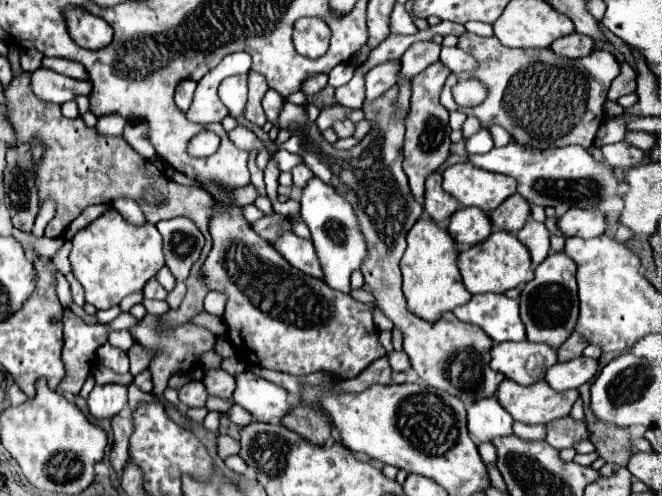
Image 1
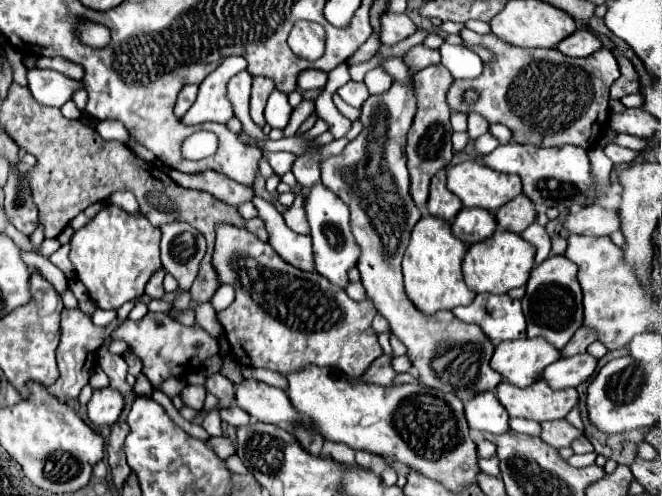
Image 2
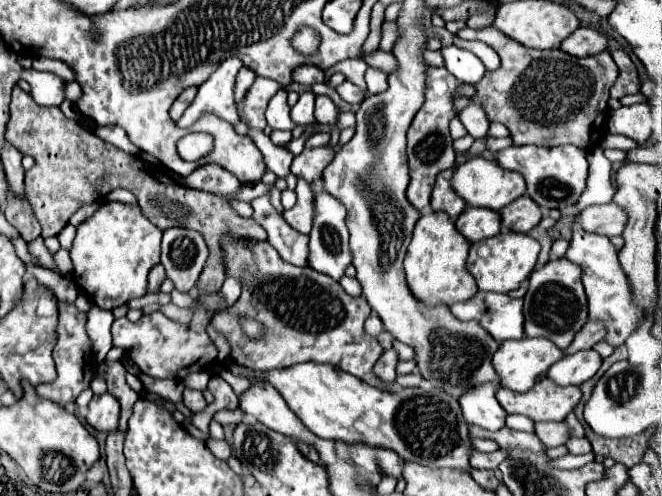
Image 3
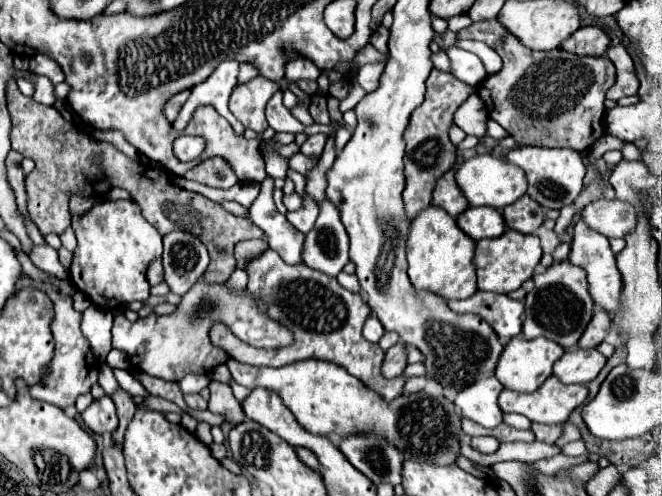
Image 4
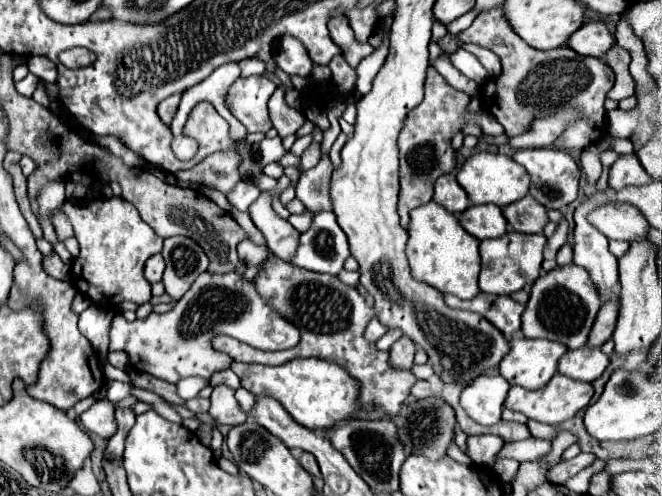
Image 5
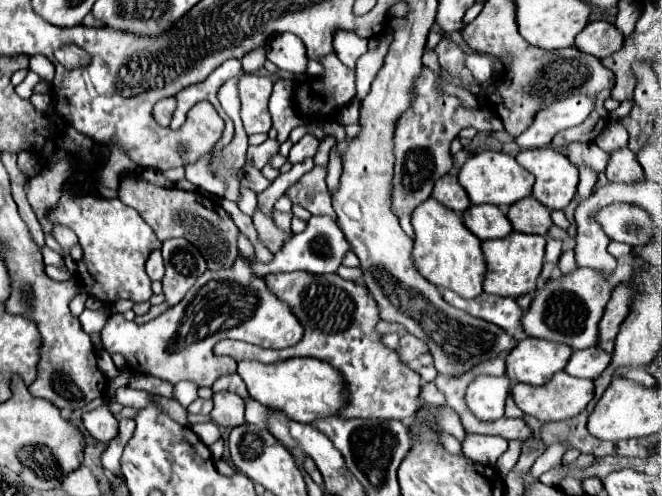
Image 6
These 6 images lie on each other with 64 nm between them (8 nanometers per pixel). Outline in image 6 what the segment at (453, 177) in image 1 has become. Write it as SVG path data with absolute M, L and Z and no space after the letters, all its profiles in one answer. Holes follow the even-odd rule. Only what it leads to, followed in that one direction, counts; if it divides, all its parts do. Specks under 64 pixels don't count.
M480 152L474 154L466 160L466 164L462 166L460 174L458 174L458 182L464 186L464 190L470 196L472 204L496 204L496 206L510 206L522 198L526 198L528 194L532 194L532 186L534 186L534 176L524 170L512 156L504 154L504 152Z

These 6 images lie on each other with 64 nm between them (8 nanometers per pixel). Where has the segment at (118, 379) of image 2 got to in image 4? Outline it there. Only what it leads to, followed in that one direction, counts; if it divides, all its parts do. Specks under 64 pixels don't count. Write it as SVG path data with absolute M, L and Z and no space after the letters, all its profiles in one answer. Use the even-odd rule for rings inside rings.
M120 388L120 392L116 392L116 396L112 396L112 400L114 400L116 408L118 408L118 418L120 418L120 426L118 426L118 430L114 432L112 438L116 440L116 444L122 446L124 432L126 432L134 412L136 412L136 404L134 404L134 398L126 390L122 390L122 388Z

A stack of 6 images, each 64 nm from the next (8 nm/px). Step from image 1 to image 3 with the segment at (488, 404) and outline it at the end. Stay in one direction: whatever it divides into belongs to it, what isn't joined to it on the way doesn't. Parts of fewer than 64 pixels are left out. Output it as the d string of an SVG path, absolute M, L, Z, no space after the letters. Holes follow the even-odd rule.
M482 384L468 394L460 396L460 406L468 424L480 426L484 430L500 430L504 428L506 410L496 400L498 384Z

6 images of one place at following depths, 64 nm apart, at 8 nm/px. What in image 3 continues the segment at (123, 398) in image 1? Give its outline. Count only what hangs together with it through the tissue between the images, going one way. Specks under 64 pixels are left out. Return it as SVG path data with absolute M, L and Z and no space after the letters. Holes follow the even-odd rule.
M104 392L90 400L86 422L90 426L94 426L96 430L112 432L118 428L118 414L120 414L118 400L114 396L110 396L108 392Z

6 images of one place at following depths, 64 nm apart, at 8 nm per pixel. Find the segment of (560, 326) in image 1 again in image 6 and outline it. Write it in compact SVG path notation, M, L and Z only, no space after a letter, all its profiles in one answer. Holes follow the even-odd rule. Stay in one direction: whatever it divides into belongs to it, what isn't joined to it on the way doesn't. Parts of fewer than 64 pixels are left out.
M576 268L570 274L550 278L542 288L536 288L534 300L522 316L524 332L532 338L544 338L568 344L570 348L586 348L598 342L598 322L604 306L610 300L612 284L592 268Z

